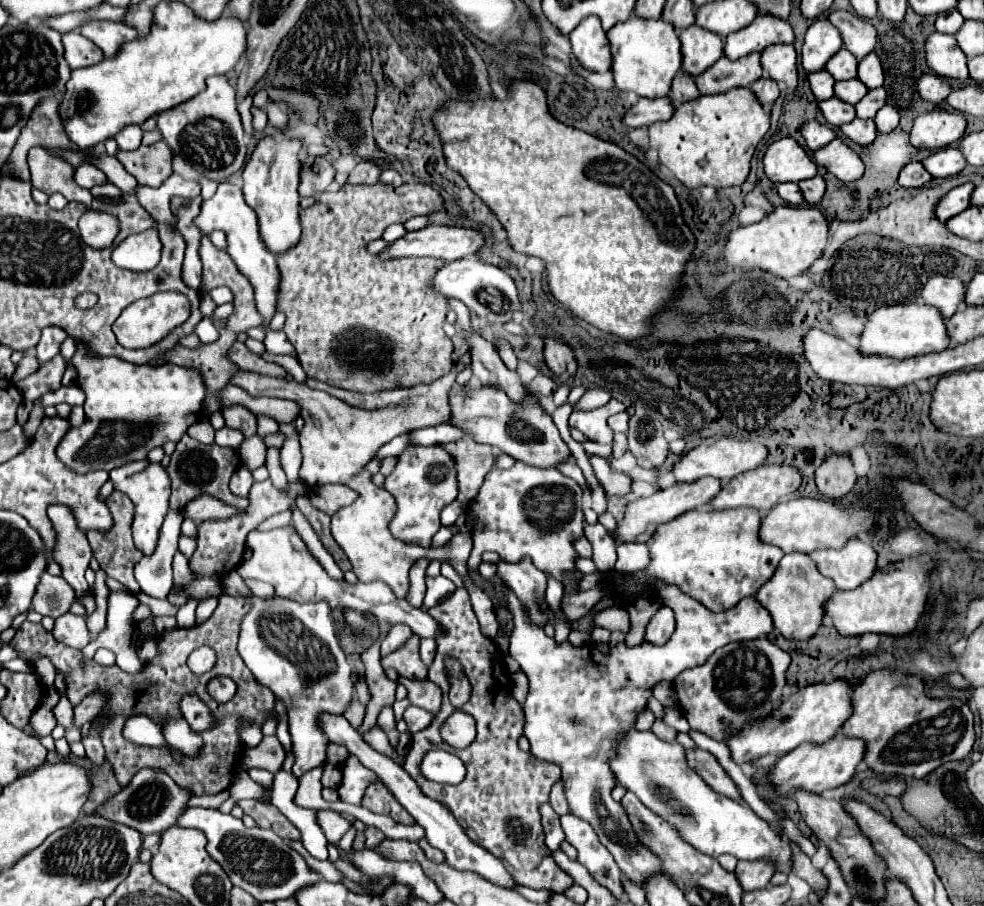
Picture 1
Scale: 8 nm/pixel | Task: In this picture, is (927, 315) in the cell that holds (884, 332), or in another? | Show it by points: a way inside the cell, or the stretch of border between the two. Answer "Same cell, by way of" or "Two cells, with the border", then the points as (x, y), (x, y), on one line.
Same cell, by way of (905, 326)

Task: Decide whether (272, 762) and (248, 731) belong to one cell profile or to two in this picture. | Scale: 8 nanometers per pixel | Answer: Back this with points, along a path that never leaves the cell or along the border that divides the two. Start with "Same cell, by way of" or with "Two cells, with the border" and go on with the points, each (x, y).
Two cells, with the border (243, 749), (256, 748), (261, 743), (261, 740), (264, 736)

